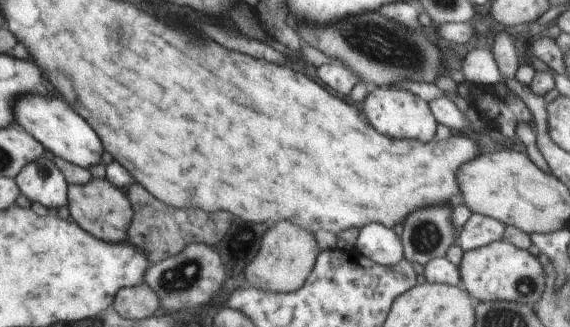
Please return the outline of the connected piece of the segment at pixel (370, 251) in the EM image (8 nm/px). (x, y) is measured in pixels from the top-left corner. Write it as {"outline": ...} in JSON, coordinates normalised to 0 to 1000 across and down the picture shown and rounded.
{"outline":[[[665,679],[644,685],[632,700],[621,765],[668,813],[686,817],[711,792],[705,722]]]}

